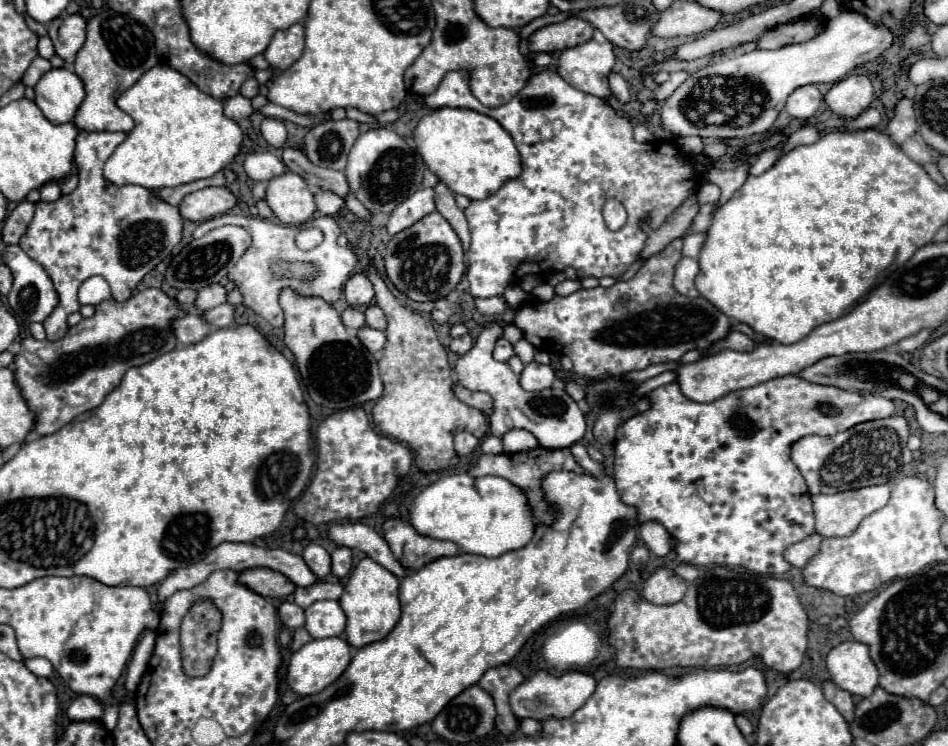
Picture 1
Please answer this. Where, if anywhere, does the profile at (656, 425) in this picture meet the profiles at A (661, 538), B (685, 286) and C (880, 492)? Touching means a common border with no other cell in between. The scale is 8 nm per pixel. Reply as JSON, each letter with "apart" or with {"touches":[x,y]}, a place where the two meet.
{"A":{"touches":[662,526]},"B":"apart","C":{"touches":[813,513]}}

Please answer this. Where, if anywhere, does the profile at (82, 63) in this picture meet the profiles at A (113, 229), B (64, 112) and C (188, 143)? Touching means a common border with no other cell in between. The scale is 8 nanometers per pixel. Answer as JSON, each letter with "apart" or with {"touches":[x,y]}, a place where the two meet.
{"A":{"touches":[104,130]},"B":{"touches":[84,93]},"C":{"touches":[125,90]}}

